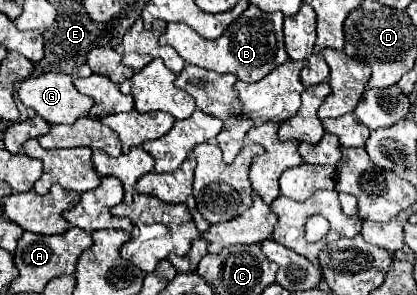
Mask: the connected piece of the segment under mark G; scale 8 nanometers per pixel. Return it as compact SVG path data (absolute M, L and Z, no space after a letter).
M41 74L37 78L27 78L25 82L21 82L19 92L17 92L19 100L35 110L41 118L45 118L51 126L53 124L75 124L79 118L85 118L93 106L93 100L87 98L85 94L79 94L73 86L73 78L67 74Z

